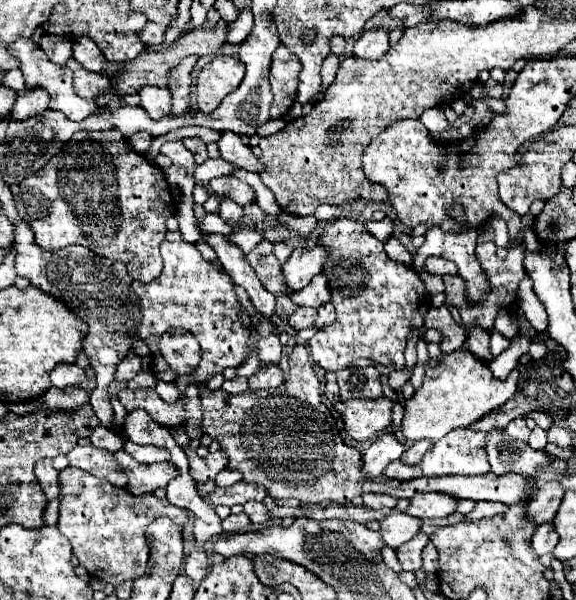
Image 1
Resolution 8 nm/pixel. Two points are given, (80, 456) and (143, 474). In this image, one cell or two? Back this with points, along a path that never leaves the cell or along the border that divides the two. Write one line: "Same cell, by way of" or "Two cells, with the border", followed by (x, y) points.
Two cells, with the border (114, 452), (114, 456), (118, 459), (120, 466), (124, 469), (124, 474), (127, 476), (126, 488)

